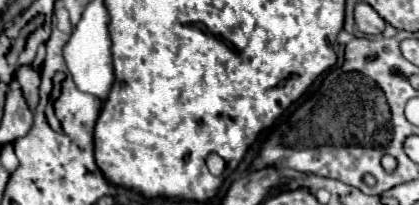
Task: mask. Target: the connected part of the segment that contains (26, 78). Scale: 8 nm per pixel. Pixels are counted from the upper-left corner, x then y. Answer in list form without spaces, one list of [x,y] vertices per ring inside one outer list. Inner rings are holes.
[[[31,64],[29,66],[21,66],[17,70],[17,80],[21,82],[21,90],[23,90],[25,98],[27,98],[29,108],[35,110],[35,106],[39,102],[39,82],[41,82],[39,72]]]

